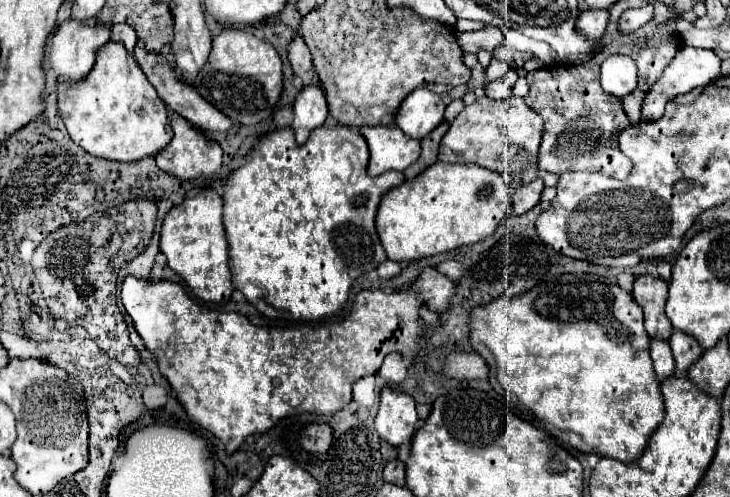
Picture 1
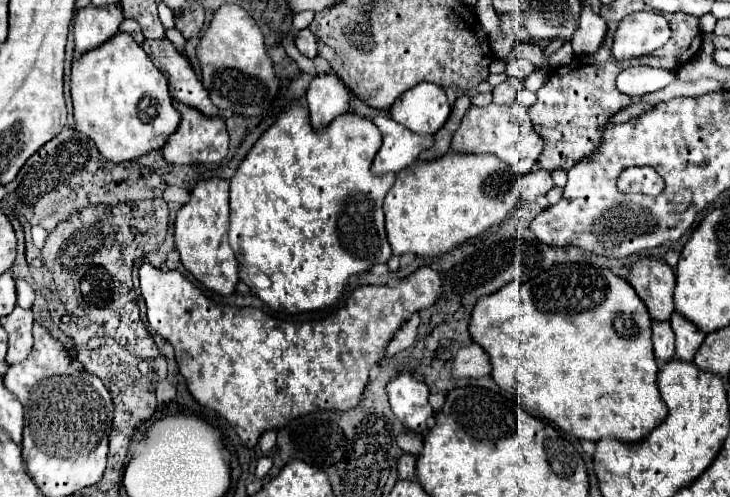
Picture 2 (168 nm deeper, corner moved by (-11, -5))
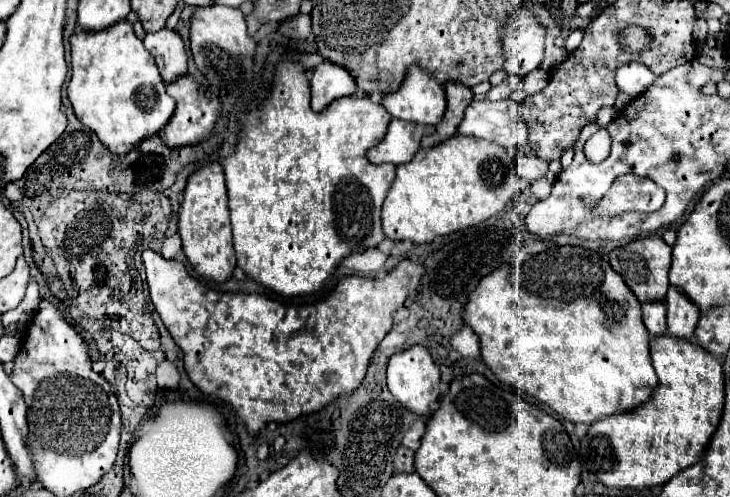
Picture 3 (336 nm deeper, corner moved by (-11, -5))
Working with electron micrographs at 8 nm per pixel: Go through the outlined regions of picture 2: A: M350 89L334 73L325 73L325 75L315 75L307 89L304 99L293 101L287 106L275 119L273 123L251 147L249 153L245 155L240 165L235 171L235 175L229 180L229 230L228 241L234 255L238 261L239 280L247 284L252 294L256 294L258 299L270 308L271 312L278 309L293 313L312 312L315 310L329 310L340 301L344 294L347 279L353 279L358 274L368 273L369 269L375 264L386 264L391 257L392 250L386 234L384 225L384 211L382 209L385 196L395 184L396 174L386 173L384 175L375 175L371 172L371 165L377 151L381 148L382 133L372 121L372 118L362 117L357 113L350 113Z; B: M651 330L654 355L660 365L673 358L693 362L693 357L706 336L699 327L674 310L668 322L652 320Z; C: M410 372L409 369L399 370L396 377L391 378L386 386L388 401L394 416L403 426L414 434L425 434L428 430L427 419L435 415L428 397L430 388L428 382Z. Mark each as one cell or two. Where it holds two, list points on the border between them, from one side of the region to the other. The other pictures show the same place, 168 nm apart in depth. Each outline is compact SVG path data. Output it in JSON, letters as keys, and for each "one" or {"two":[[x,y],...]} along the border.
{"A":{"two":[[304,98],[309,111],[310,124],[316,130],[324,128],[338,114],[347,111]]},"B":{"two":[[669,321],[674,334],[675,357]]},"C":"one"}

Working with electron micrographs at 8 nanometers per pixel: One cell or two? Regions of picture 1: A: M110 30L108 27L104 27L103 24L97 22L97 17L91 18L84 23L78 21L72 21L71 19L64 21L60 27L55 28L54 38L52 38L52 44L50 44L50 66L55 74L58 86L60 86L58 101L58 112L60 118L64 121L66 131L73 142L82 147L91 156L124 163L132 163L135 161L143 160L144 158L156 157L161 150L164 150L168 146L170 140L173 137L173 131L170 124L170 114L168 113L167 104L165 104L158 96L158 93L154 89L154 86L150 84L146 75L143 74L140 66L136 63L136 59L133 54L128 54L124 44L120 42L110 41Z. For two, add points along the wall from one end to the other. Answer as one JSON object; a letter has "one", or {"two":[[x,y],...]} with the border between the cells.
{"A":{"two":[[109,41],[95,53],[94,63],[81,81],[60,86]]}}

